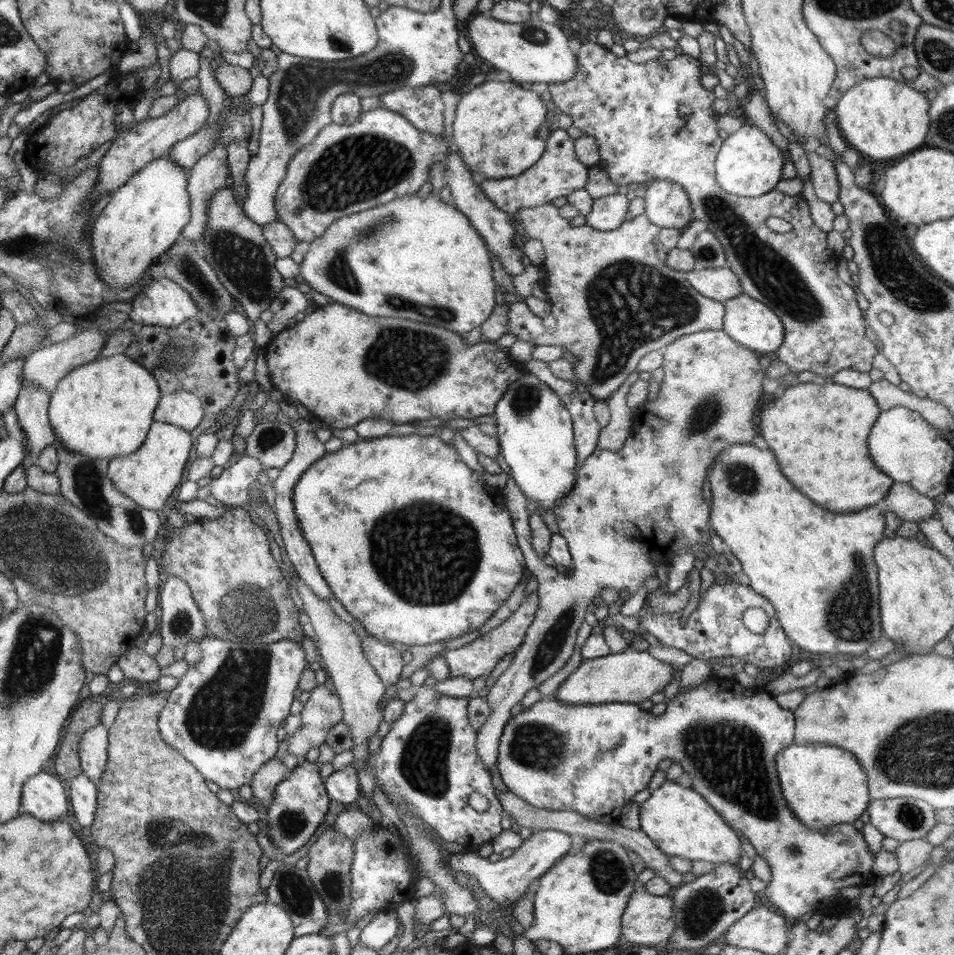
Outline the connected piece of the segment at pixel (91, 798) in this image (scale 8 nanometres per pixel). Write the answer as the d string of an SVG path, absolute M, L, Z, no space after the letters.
M81 771L67 786L70 793L70 804L78 824L85 830L92 830L94 813L97 809L97 786Z

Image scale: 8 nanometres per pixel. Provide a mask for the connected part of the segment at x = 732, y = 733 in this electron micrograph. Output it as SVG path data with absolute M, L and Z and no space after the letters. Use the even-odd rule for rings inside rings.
M711 675L706 682L701 683L700 686L690 688L686 692L680 692L672 700L666 701L668 707L662 716L654 716L647 706L628 704L628 703L603 703L603 704L562 704L556 700L554 696L543 697L538 700L533 706L524 710L521 714L510 718L510 721L504 727L504 731L499 740L497 766L500 776L504 784L510 792L516 794L525 800L528 804L539 809L549 811L574 811L585 818L600 823L618 822L622 807L630 801L630 798L638 794L640 790L648 788L648 784L654 772L658 768L660 761L670 759L671 761L680 764L681 771L686 772L692 780L692 790L701 794L712 806L720 817L724 819L724 823L728 824L732 830L737 834L742 834L746 840L755 848L756 854L760 855L769 864L772 870L772 880L767 887L762 891L761 898L764 901L772 902L774 908L788 920L794 917L801 918L806 912L826 912L828 915L847 915L847 911L853 905L851 900L848 900L840 893L841 888L846 886L861 887L868 883L869 880L875 880L875 874L872 867L874 862L874 855L868 852L868 845L864 841L862 832L858 832L852 825L838 824L828 827L826 830L812 830L808 829L806 825L802 825L796 815L792 813L791 808L784 800L781 786L779 785L779 778L777 775L777 768L775 765L776 756L785 750L788 746L793 744L795 735L795 717L792 711L780 708L775 702L774 697L767 693L764 689L746 689L738 682L738 677L735 677L731 682L725 679L717 678ZM793 848L797 848L798 853L793 853Z

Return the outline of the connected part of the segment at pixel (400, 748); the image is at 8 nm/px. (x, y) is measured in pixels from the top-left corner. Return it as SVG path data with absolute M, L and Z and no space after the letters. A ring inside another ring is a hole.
M425 684L413 687L412 690L414 699L404 704L402 716L391 724L390 732L383 737L380 752L371 758L371 773L376 778L377 788L387 796L391 804L403 804L409 812L414 812L444 841L456 842L465 846L467 851L477 852L481 844L491 842L497 834L502 833L503 806L494 793L490 771L478 758L475 746L477 732L468 721L469 699L444 696ZM472 792L488 798L489 807L484 813L479 814L468 803Z

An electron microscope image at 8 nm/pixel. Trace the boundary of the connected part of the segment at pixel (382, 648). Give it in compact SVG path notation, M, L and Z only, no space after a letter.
M364 637L361 639L361 647L365 657L378 673L385 688L394 686L394 684L401 680L401 672L403 671L405 662L403 661L402 652L395 649L394 644L387 645L386 641L382 641L381 639Z

